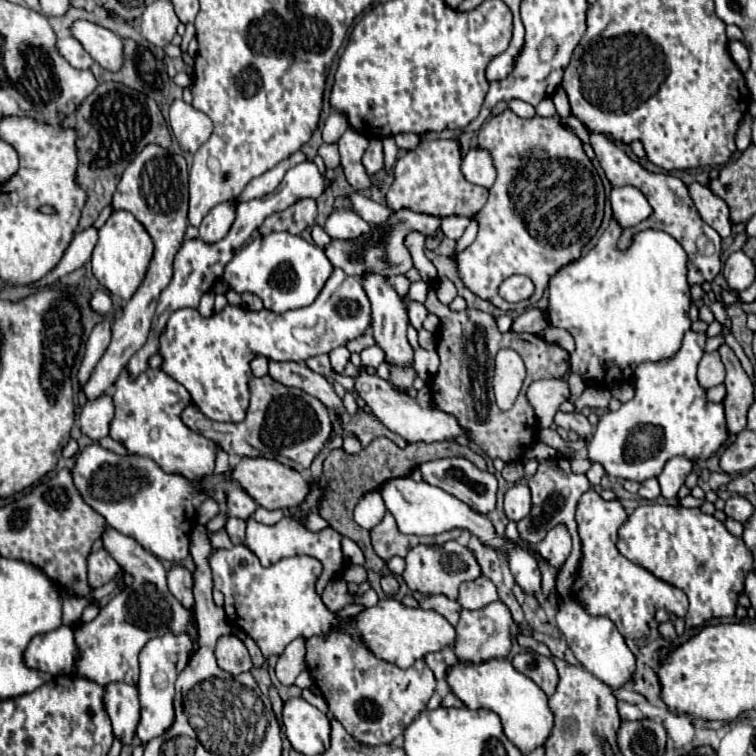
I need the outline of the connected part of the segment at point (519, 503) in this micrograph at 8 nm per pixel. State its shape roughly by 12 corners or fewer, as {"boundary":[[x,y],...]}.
{"boundary":[[524,482],[504,494],[508,520],[522,520],[530,512],[530,490]]}

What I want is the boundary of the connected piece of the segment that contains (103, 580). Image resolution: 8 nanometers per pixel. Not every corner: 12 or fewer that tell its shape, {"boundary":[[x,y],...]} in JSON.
{"boundary":[[104,548],[88,556],[88,584],[108,584],[118,574]]}

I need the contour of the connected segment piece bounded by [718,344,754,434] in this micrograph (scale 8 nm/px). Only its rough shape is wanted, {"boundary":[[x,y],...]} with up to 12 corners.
{"boundary":[[728,344],[718,352],[726,364],[726,424],[744,430],[754,384]]}

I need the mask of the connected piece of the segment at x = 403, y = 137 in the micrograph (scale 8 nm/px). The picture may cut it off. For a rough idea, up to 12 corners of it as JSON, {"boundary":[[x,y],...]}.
{"boundary":[[396,134],[398,148],[414,150],[420,142],[418,134]]}

